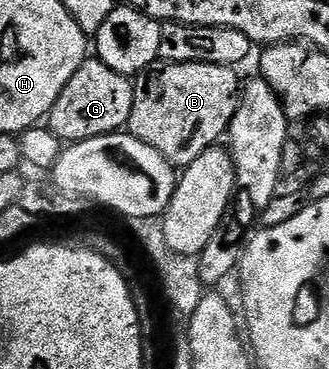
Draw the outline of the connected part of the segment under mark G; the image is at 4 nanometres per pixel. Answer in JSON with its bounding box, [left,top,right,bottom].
[45,56,135,144]

